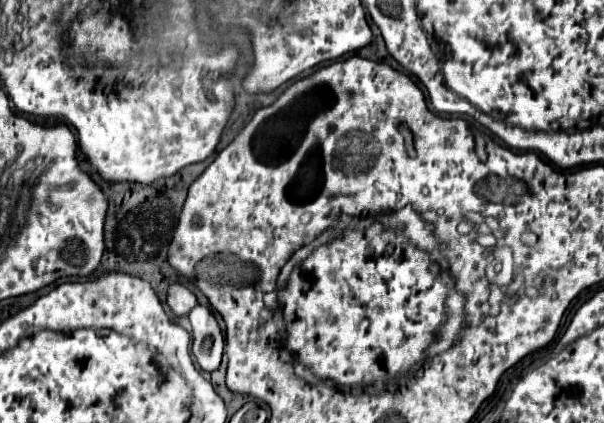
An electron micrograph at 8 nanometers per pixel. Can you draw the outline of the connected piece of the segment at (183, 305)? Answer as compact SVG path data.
M172 285L168 289L168 305L176 317L186 317L198 305L198 301L190 289L182 285Z

